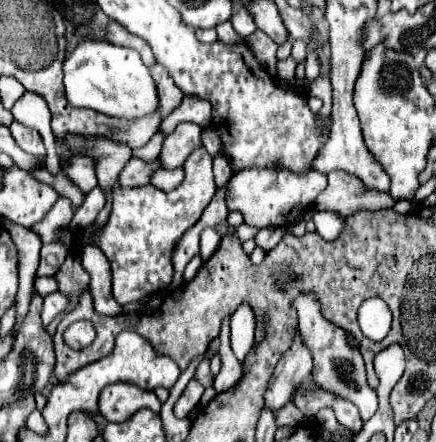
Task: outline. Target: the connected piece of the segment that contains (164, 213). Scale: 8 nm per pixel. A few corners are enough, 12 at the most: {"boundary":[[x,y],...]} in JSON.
{"boundary":[[197,148],[171,190],[119,188],[95,242],[123,306],[165,290],[173,250],[211,202]]}

